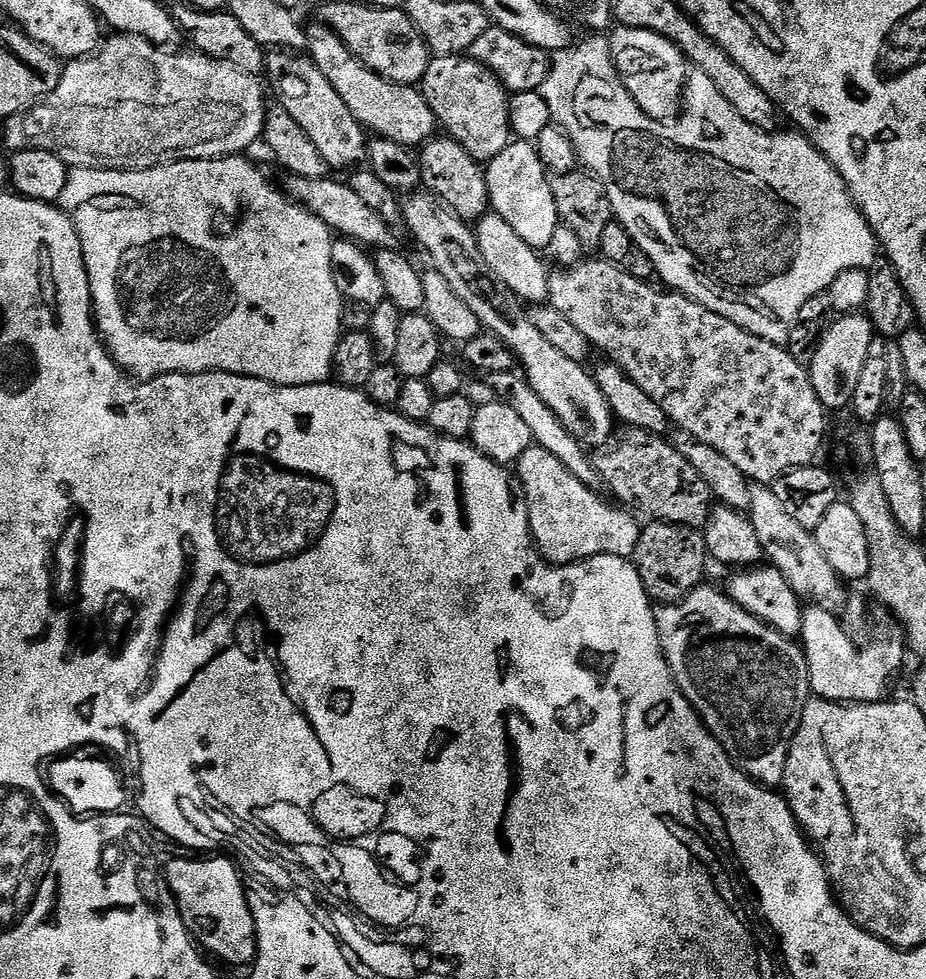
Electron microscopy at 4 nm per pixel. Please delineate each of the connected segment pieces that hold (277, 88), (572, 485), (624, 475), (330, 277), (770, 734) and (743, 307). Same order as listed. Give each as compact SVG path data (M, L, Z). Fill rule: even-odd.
M272 50L266 56L267 87L276 95L275 103L302 126L306 138L318 146L318 154L327 162L329 169L355 169L365 163L368 155L368 141L366 130L350 114L350 106L342 102L338 90L326 82L326 74L314 66L314 62L307 54L293 54L288 50Z
M537 446L528 448L526 454L516 460L514 476L528 501L532 539L549 564L574 564L591 556L635 557L641 521L636 521L639 519L631 511L615 503L607 504L599 491L588 488L570 474L549 450Z
M625 427L625 431L620 437L615 437L616 445L609 452L601 451L600 461L595 461L595 468L599 472L603 487L608 487L625 509L633 513L649 512L651 519L656 522L666 524L681 524L687 528L697 530L703 529L708 522L708 516L714 507L714 497L712 491L702 482L702 477L698 475L698 470L678 454L678 450L673 448L671 443L663 435L652 435L651 432L643 432L641 429Z
M243 155L225 156L223 160L175 160L173 164L162 164L159 168L142 168L139 170L121 170L119 168L73 168L66 178L66 186L62 190L58 204L59 207L72 219L74 230L82 242L82 254L84 265L88 271L88 285L92 295L92 311L94 323L102 337L105 348L112 355L117 366L129 377L140 382L155 380L158 376L169 376L175 372L229 372L235 376L252 376L256 380L264 380L267 384L279 384L281 388L301 388L311 384L323 384L333 375L334 361L336 359L336 347L342 335L340 314L342 311L342 297L338 286L334 286L334 274L332 273L332 246L334 233L326 227L313 212L305 210L301 204L289 198L279 187L276 188L251 164L244 160Z
M698 587L679 603L659 605L655 609L655 613L660 649L664 651L668 668L672 671L672 676L680 688L680 693L688 699L688 705L699 714L700 721L703 722L707 735L716 741L719 751L727 754L736 763L738 770L742 770L749 778L758 784L763 784L765 788L779 789L784 782L786 758L792 745L792 739L800 725L800 716L804 713L804 706L810 699L808 663L804 657L803 647L795 639L788 639L779 633L778 630L772 628L771 625L764 624L754 614L748 613L742 606L736 604L735 601L728 597L727 591L721 589L719 592L716 588Z
M592 36L589 40L577 43L571 48L564 48L558 53L560 60L549 63L548 73L544 84L540 88L541 94L546 98L546 106L550 108L552 123L568 133L574 144L574 150L579 163L592 175L598 177L608 195L612 207L613 217L624 223L628 236L648 255L650 263L656 267L656 272L665 280L669 289L675 290L681 296L689 296L697 300L702 306L722 314L730 322L742 326L750 334L762 338L766 342L774 342L781 346L787 345L791 328L797 324L799 310L815 296L823 296L829 291L831 284L843 271L851 268L871 269L877 263L878 241L866 218L852 201L846 182L838 174L838 170L808 141L807 136L799 131L777 131L769 134L750 126L746 118L740 117L738 110L718 94L714 82L706 78L706 74L693 71L687 77L682 95L682 111L675 118L665 122L648 117L642 109L635 104L631 94L627 92L623 79L617 69L616 62L610 58L611 50L604 36ZM591 56L602 56L597 64L592 64Z

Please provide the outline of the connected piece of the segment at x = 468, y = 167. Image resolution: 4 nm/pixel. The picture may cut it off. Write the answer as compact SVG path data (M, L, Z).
M437 134L425 142L418 152L420 182L433 196L458 218L469 222L481 220L490 210L488 174L485 165L476 160L456 140L447 134Z

